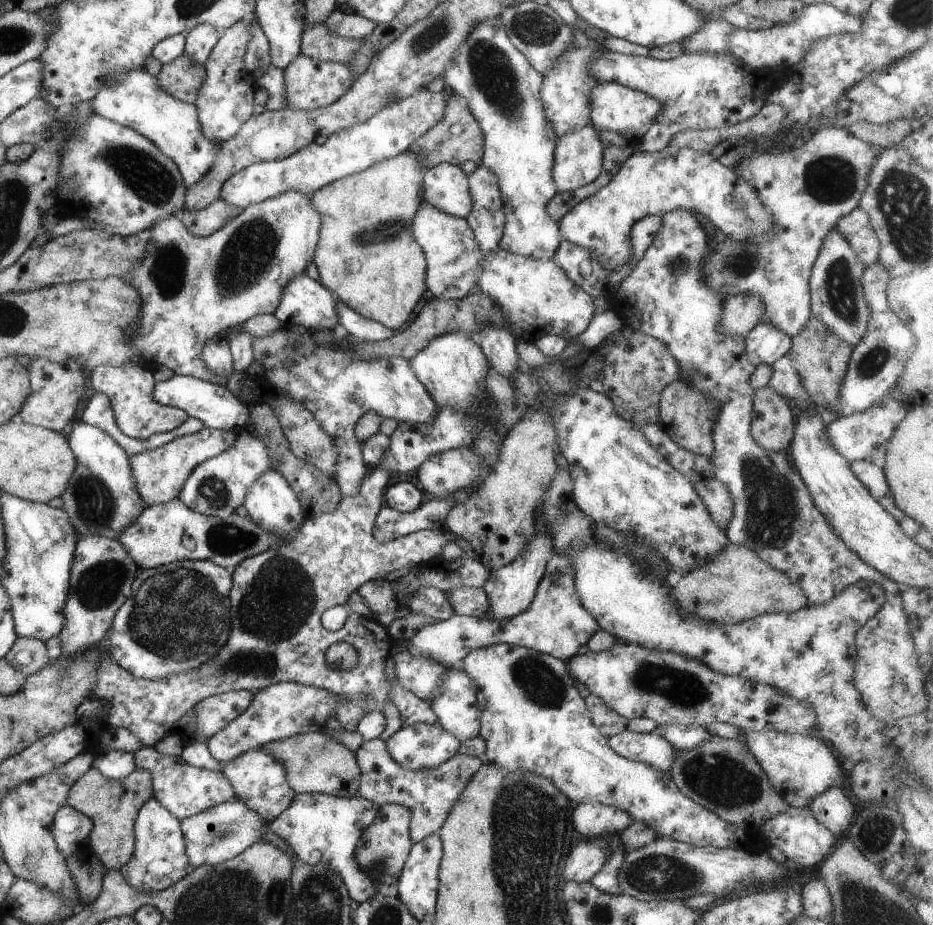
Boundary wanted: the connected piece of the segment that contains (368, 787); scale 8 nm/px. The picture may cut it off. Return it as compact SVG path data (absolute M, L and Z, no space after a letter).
M380 738L365 741L354 754L362 770L358 795L378 806L383 805L384 802L406 806L412 812L409 834L413 844L440 831L450 808L456 804L458 796L466 788L466 782L478 772L478 768L483 764L480 758L457 753L436 768L407 770L392 759L392 756L388 754L386 742Z

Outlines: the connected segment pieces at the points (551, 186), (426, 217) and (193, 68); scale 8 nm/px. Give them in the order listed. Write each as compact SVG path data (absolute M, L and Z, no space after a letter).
M500 17L484 18L482 23L478 22L474 26L466 42L460 44L454 60L446 64L442 78L446 87L465 99L471 116L482 130L484 145L479 164L490 168L496 174L499 190L503 196L502 210L504 210L505 226L501 248L536 260L552 260L555 250L559 249L563 241L559 223L552 220L546 211L548 202L557 194L557 187L552 173L556 136L552 124L544 116L544 106L540 96L544 75L534 70L524 54L512 45Z
M422 198L414 214L410 232L426 258L426 287L436 298L462 299L476 290L480 274L482 252L474 240L474 234L464 218L451 216L437 210Z
M181 55L169 64L164 64L157 74L160 86L174 98L187 103L195 103L198 88L206 78L206 70L202 64L191 61Z

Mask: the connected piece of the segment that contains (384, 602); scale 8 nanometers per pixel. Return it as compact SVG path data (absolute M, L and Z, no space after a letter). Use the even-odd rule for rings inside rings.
M390 578L370 580L360 586L357 592L373 614L400 610L394 590L390 586Z

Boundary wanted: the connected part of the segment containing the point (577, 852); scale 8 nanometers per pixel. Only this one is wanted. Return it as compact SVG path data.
M584 838L568 854L568 860L564 866L564 880L578 883L591 882L604 865L608 854L610 854L608 838L604 840Z

